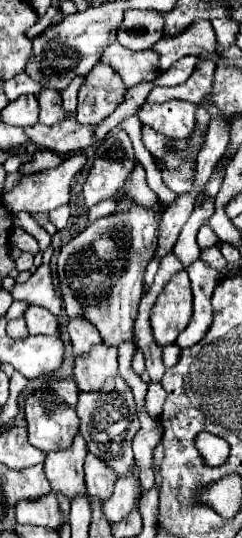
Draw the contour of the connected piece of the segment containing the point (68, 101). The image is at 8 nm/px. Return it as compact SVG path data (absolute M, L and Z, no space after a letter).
M73 77L73 81L69 83L69 87L65 87L65 89L61 91L63 109L65 109L65 111L75 111L75 107L77 107L77 93L79 93L81 83L83 83L83 77Z

